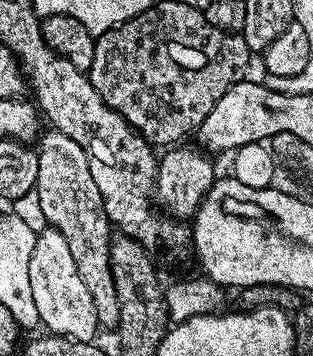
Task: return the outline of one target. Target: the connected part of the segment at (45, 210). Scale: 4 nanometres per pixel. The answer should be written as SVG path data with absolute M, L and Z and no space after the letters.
M55 131L46 133L38 141L38 179L34 197L40 200L40 213L48 220L45 222L66 235L70 255L74 255L74 263L78 263L78 275L82 275L82 283L86 283L90 299L94 299L97 318L101 322L115 322L120 316L120 304L116 298L110 263L114 229L104 210L102 195L98 195L94 175L90 175L86 151L82 151L82 147L78 147L78 143L66 135Z

